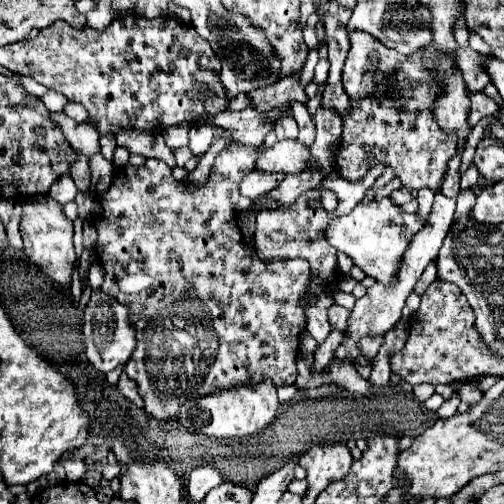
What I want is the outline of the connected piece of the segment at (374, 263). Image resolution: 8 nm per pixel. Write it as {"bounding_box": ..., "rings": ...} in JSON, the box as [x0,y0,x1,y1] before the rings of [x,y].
{"bounding_box":[325,198,425,284],"rings":[[[383,198],[381,202],[369,202],[369,204],[357,204],[353,212],[347,216],[337,218],[325,232],[331,246],[335,246],[339,252],[347,254],[367,276],[375,278],[381,284],[395,284],[399,282],[399,270],[401,260],[411,244],[413,236],[425,226],[417,218],[417,214],[401,212],[401,208],[391,200]]]}

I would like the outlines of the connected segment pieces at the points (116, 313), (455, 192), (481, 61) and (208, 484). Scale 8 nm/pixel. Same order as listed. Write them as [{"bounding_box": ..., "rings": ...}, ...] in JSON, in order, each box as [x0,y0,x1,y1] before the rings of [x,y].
[{"bounding_box":[85,290,135,374],"rings":[[[95,290],[91,296],[89,306],[85,308],[85,354],[87,360],[93,368],[97,368],[99,372],[107,374],[123,364],[127,364],[127,360],[133,354],[135,348],[135,336],[133,336],[133,328],[129,328],[129,320],[127,320],[127,312],[123,304],[117,304],[117,300],[113,300],[111,296],[103,294],[101,290]]]},{"bounding_box":[441,154,461,200],"rings":[[[455,154],[453,160],[449,160],[449,164],[447,164],[447,174],[445,174],[445,180],[441,186],[441,194],[445,194],[447,198],[453,198],[453,200],[459,196],[459,174],[457,174],[459,164],[461,164],[461,156]]]},{"bounding_box":[455,48,489,92],"rings":[[[459,48],[455,54],[457,66],[461,68],[465,82],[467,82],[467,90],[469,92],[481,92],[489,82],[489,72],[485,70],[485,62],[489,60],[487,56],[481,56],[479,52],[467,48]]]},{"bounding_box":[187,466,223,502],"rings":[[[201,466],[191,472],[187,492],[195,502],[201,502],[207,496],[207,492],[217,488],[219,484],[223,484],[223,476],[213,466]]]}]

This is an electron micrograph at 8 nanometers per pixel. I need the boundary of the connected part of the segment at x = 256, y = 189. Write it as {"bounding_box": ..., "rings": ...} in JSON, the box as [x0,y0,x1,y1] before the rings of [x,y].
{"bounding_box":[241,170,285,200],"rings":[[[253,170],[253,172],[249,172],[249,176],[245,176],[245,180],[241,182],[241,194],[253,200],[253,198],[269,192],[271,188],[275,188],[283,178],[285,178],[283,172]]]}

